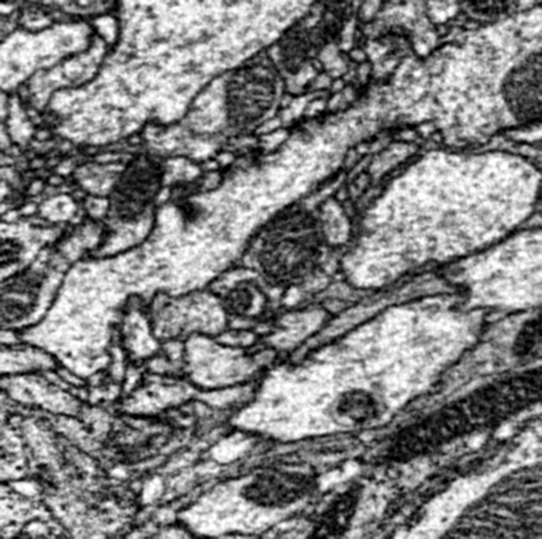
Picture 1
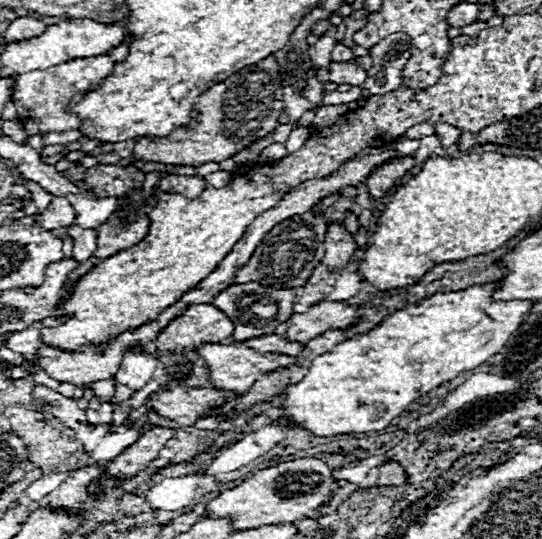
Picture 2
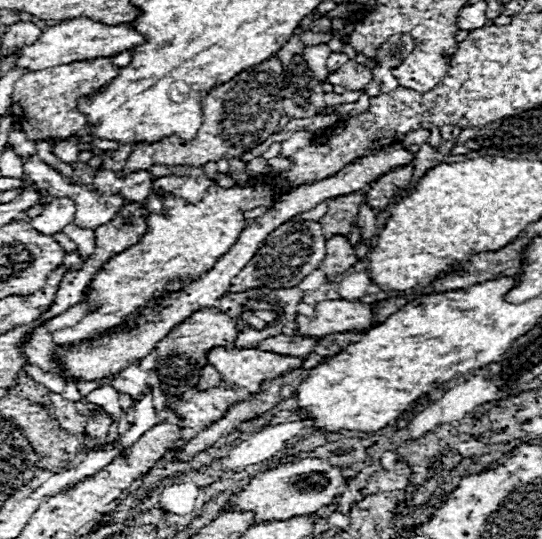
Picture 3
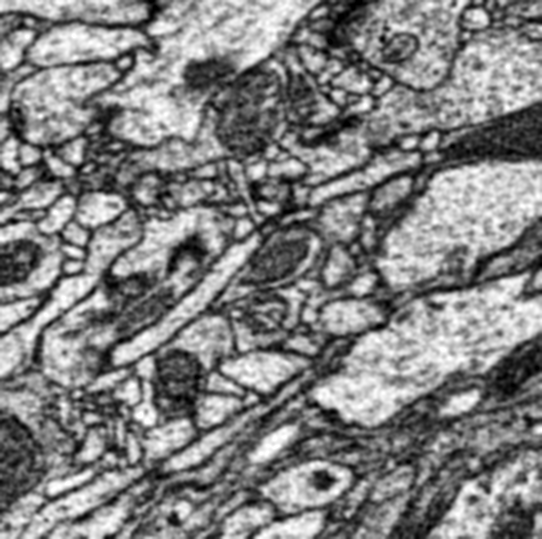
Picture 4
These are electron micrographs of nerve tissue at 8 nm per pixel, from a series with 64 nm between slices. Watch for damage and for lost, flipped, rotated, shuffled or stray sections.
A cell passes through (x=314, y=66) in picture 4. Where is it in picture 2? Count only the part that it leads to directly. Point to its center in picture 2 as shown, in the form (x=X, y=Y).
(x=320, y=55)

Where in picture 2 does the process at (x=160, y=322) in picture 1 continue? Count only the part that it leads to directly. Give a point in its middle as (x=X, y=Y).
(x=199, y=324)

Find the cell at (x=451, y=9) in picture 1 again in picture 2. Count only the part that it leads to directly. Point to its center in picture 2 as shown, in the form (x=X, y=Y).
(x=466, y=15)

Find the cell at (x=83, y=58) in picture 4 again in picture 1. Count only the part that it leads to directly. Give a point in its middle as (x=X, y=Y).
(x=13, y=60)

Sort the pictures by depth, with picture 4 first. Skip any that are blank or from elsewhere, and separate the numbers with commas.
4, 3, 2, 1

